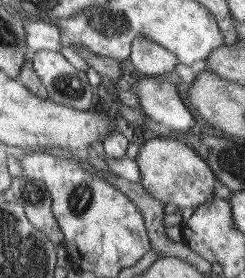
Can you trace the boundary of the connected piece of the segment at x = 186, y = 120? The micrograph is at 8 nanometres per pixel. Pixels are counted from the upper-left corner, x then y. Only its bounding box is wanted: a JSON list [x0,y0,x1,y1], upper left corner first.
[132,76,194,132]

